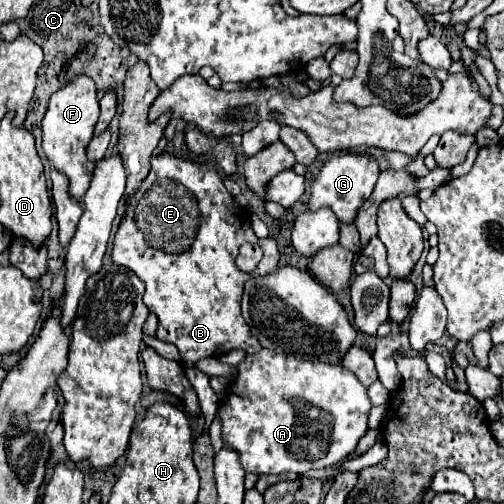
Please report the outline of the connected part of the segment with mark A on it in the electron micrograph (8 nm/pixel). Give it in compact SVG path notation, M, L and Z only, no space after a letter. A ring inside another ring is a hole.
M262 349L256 355L246 355L228 391L228 403L220 409L222 439L240 453L240 463L250 473L304 475L310 469L336 465L356 449L360 435L368 431L366 419L372 403L366 395L366 387L340 365L328 367L326 363L300 361L292 355Z

